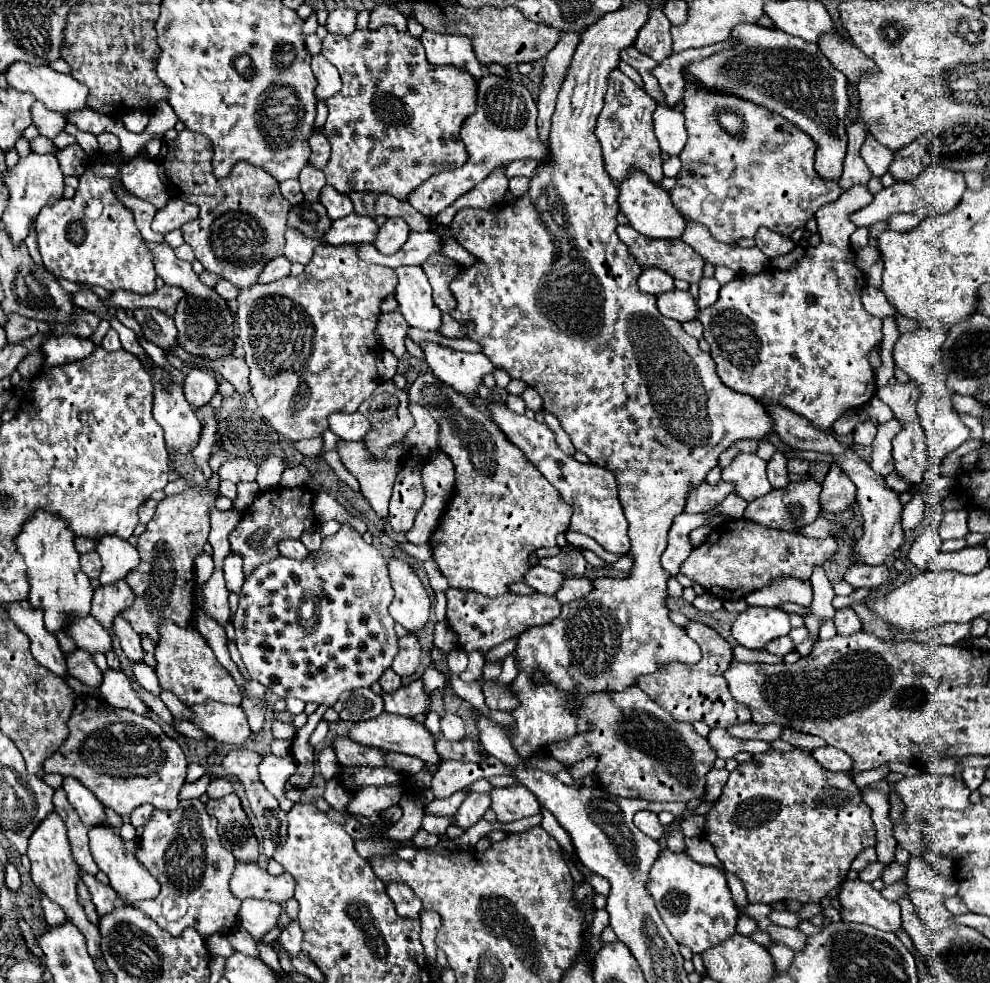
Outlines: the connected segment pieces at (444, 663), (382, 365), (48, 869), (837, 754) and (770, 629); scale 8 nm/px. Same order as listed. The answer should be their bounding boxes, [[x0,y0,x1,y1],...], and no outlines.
[[430,644,450,684],[376,350,396,380],[28,812,102,958],[812,746,852,772],[732,606,790,650]]

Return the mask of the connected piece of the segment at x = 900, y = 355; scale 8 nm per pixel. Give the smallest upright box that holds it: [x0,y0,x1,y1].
[892,328,970,464]

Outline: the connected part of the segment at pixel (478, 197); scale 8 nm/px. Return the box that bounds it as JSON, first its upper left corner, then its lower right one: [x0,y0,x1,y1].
[434,166,508,226]

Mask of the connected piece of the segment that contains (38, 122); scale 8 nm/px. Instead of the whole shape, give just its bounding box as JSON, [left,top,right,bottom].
[32,100,66,138]

